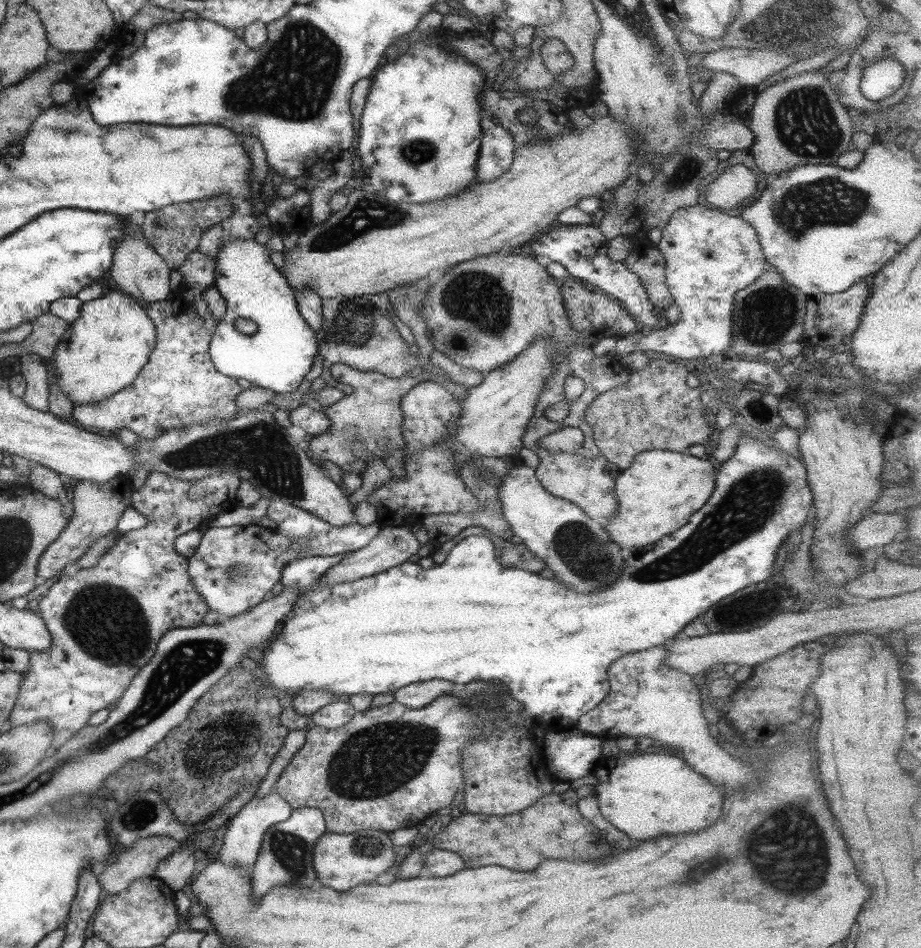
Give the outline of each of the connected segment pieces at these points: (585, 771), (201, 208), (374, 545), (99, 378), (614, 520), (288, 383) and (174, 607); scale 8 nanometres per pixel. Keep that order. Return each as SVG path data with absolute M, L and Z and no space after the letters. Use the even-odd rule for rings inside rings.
M574 726L568 731L546 729L541 748L546 769L557 780L569 782L597 774L597 760L602 756L602 741Z
M217 195L190 203L175 203L158 208L155 212L146 212L140 226L145 242L161 256L163 262L170 268L176 270L185 260L189 252L195 251L201 232L215 226L219 221L231 216L231 201L227 195Z
M387 525L382 527L377 536L369 541L365 547L353 551L351 556L344 557L333 564L327 572L323 572L319 576L317 585L334 585L339 583L346 583L347 581L362 579L368 576L373 576L388 570L388 568L405 562L409 556L416 554L420 547L419 542L415 536L409 531L408 527L394 527Z
M113 290L111 292L99 296L99 298L95 298L95 300L89 300L89 302L80 303L79 316L75 318L73 323L69 325L68 328L71 329L71 334L73 334L71 338L67 338L67 340L65 340L69 348L67 348L67 350L61 350L61 354L59 354L59 350L55 350L55 352L53 352L52 362L53 363L55 362L55 373L57 372L57 378L59 384L58 390L63 395L66 395L66 400L69 400L73 407L102 402L103 400L109 398L109 396L116 394L119 390L122 390L127 386L130 386L131 382L133 382L133 380L135 380L135 378L137 377L139 370L141 370L141 368L143 368L143 366L147 363L149 354L152 352L152 349L154 348L155 345L154 325L151 323L151 319L147 316L147 314L145 314L145 310L143 310L141 302L137 301L135 298L121 291L118 292Z
M666 450L639 452L631 466L615 477L613 492L617 509L609 520L603 522L609 540L619 548L648 548L661 537L681 528L688 521L689 514L707 503L715 479L716 472L707 457Z
M225 238L221 240L221 248L215 256L213 285L223 300L225 312L218 319L214 334L208 345L208 354L217 372L232 379L243 378L252 386L265 388L275 394L293 393L311 369L311 364L318 354L317 335L303 321L296 307L293 289L289 287L285 277L269 260L269 252L265 246L255 240ZM235 318L245 318L257 324L257 332L246 336L239 334L233 327Z
M151 472L143 485L134 489L131 507L147 518L147 525L119 534L117 542L99 557L95 566L79 569L72 576L61 574L38 602L36 613L49 631L51 644L47 650L29 652L29 669L22 673L21 690L9 716L11 727L29 722L33 724L37 720L47 722L54 734L51 746L58 749L75 733L83 730L94 712L115 706L131 678L139 672L139 668L143 668L143 664L147 664L147 660L151 660L157 642L165 632L174 628L193 628L202 623L208 609L189 580L187 559L175 551L173 542L177 536L195 530L199 524L203 524L203 520L219 513L228 514L239 506L235 497L239 481L239 476L231 473L179 481L162 473Z

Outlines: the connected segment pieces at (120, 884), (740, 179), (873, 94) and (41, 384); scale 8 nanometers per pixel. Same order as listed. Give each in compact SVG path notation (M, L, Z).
M168 837L140 839L119 853L115 862L96 875L96 880L105 894L121 892L133 880L152 877L159 861L162 861L171 852L175 852L179 847L183 847L182 842L177 843Z
M734 164L707 184L705 202L720 210L733 208L755 192L755 184L755 174L751 170L745 165Z
M893 57L877 59L863 67L858 87L861 94L870 101L881 101L896 95L904 78L904 66Z
M27 354L19 358L21 375L25 381L26 388L22 396L23 402L31 409L38 412L48 410L48 374L44 368L45 364L39 356Z

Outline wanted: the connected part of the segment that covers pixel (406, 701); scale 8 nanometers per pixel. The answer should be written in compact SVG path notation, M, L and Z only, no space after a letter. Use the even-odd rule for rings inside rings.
M425 680L397 688L392 693L395 702L407 708L418 709L423 708L449 690L451 690L449 680Z

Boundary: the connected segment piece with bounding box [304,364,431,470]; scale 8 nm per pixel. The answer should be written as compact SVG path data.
M333 364L330 375L335 381L347 385L351 392L347 391L335 404L322 408L323 415L329 419L329 428L305 442L304 450L312 464L321 468L323 461L329 461L340 470L343 466L351 466L355 458L366 463L370 457L376 456L384 461L392 450L404 448L405 442L401 436L401 398L417 383L429 381L431 373L423 371L415 377L405 374L391 378L378 372L361 372L345 364Z

